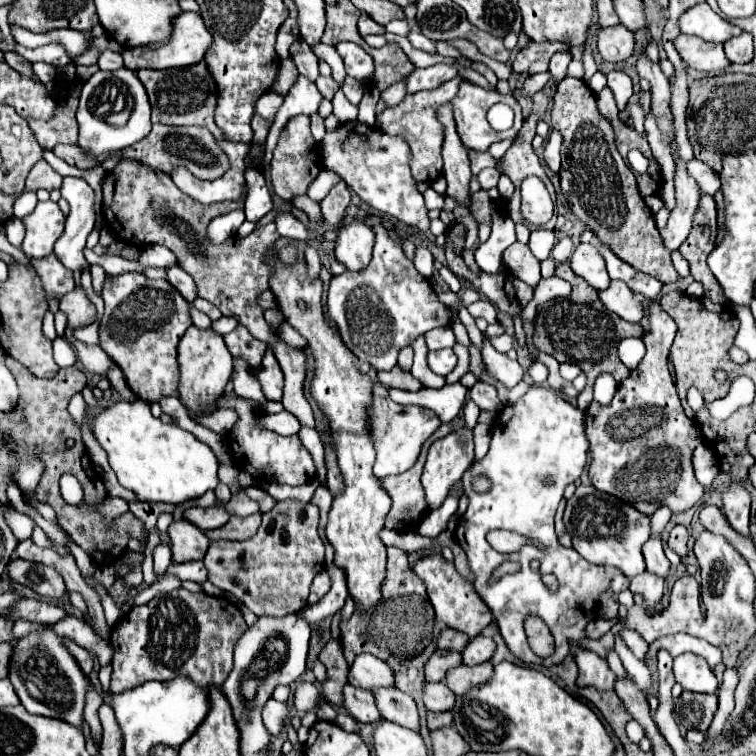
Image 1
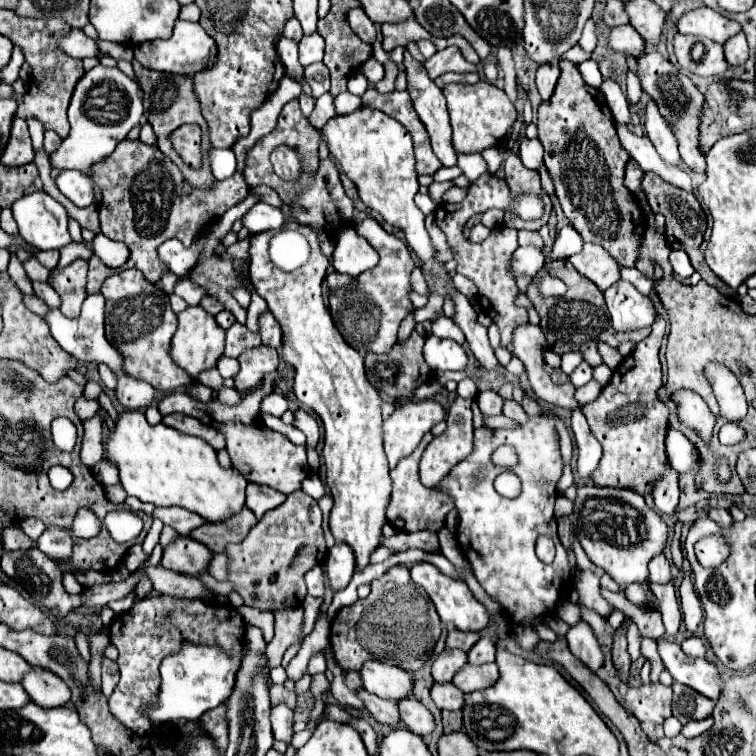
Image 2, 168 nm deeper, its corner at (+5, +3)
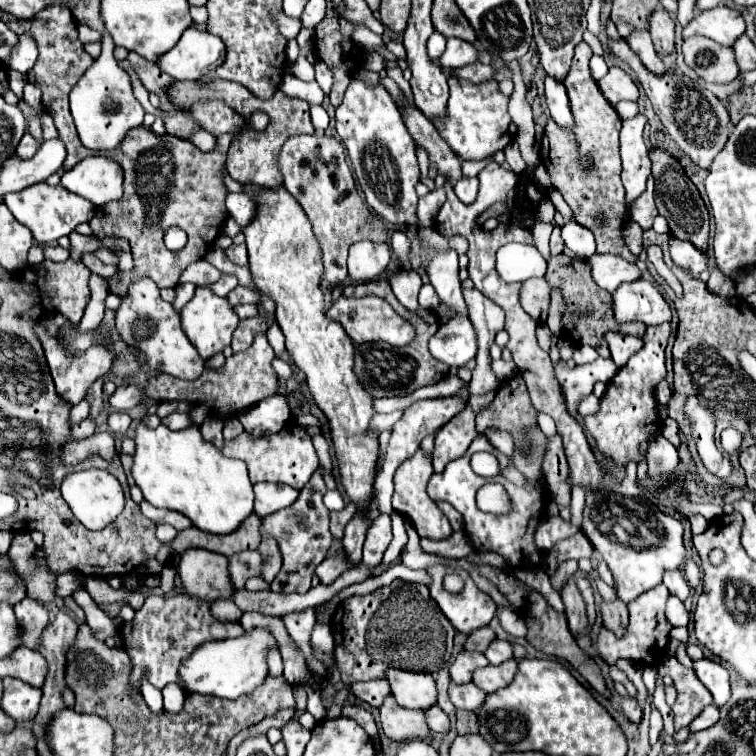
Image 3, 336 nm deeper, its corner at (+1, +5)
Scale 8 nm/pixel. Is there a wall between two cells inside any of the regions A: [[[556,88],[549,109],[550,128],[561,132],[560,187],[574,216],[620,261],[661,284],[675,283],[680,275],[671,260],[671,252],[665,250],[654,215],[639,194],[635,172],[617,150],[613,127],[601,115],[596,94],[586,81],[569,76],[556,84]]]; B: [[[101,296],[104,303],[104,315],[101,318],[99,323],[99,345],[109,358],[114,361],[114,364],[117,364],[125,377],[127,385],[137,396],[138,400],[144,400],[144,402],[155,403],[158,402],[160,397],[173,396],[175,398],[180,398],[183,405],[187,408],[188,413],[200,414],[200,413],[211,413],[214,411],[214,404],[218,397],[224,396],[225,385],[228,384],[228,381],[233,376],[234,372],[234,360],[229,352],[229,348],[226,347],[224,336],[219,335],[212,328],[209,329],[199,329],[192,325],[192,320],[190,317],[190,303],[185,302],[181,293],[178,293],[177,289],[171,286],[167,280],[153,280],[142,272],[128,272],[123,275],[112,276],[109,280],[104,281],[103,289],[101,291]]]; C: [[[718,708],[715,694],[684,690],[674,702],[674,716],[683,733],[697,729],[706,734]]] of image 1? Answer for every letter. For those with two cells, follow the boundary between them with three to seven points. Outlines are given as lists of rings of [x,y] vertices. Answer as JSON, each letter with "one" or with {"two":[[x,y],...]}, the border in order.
{"A":"one","B":{"two":[[191,324],[178,340],[176,347],[176,361],[179,369],[177,389],[180,397]]},"C":"one"}

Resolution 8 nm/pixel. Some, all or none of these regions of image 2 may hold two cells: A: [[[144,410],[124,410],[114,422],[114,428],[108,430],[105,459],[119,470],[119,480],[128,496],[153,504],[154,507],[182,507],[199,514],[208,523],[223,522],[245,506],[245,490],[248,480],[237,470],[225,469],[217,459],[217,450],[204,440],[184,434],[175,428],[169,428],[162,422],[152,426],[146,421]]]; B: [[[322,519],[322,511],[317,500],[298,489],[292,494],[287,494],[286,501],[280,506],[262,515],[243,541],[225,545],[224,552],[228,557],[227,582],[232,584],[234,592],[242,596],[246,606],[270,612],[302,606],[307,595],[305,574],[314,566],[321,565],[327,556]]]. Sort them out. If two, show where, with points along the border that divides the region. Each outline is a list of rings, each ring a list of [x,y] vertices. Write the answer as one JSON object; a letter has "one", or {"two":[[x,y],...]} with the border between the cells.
{"A":"one","B":"one"}

